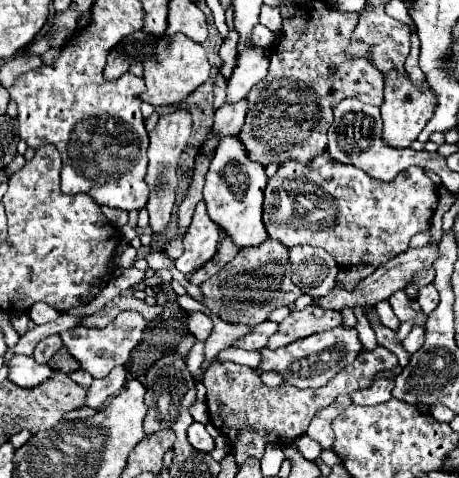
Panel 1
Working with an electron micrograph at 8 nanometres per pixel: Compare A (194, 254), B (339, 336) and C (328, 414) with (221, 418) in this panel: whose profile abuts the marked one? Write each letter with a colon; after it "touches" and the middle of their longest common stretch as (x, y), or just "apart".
A: apart
B: touches (327, 382)
C: touches (324, 407)

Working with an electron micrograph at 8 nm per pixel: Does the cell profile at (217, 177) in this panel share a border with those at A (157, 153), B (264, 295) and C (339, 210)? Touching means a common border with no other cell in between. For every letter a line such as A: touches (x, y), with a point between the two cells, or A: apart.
A: apart
B: touches (254, 245)
C: touches (262, 208)

